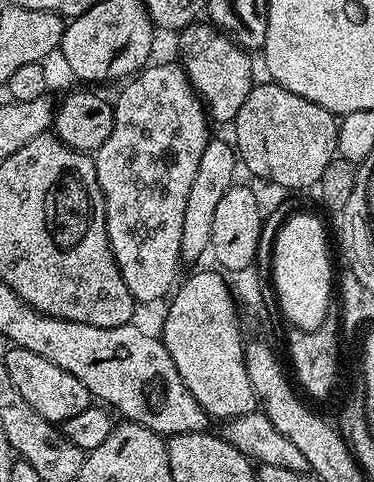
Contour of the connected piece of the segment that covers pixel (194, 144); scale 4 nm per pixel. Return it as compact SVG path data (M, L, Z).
M162 62L159 66L150 64L141 72L133 75L125 83L126 86L118 94L118 99L113 99L114 119L112 120L111 131L108 132L108 138L100 144L97 150L93 151L92 161L94 164L93 181L96 183L96 190L102 193L102 202L100 198L100 210L106 213L104 217L104 227L106 230L106 239L110 242L110 252L114 257L114 263L118 266L118 272L122 277L124 284L128 286L128 292L134 297L135 303L154 302L157 298L165 299L171 293L172 287L175 285L176 270L178 268L178 250L182 243L182 228L184 204L188 202L188 188L192 186L192 176L195 175L196 164L200 162L200 156L204 152L208 141L208 133L206 134L206 122L208 123L208 115L202 105L202 99L194 93L190 87L189 80L186 79L186 72L181 65L170 62Z

